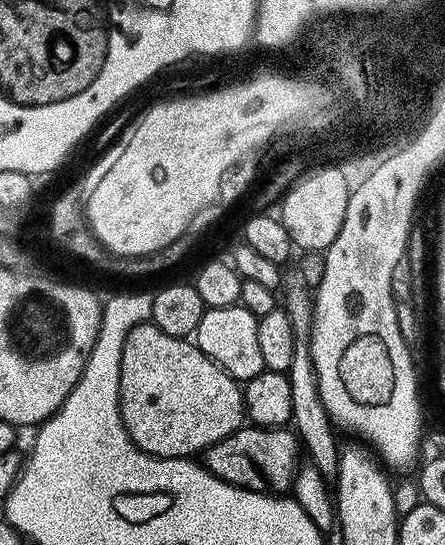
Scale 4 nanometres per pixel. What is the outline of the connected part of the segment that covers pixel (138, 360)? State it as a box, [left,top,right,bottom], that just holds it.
[119,321,244,459]

